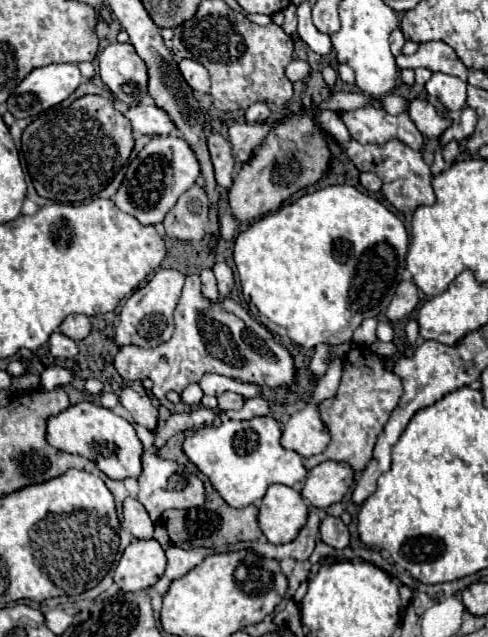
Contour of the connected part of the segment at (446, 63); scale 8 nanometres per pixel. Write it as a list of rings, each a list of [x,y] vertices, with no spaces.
[[[425,42],[419,44],[419,50],[413,56],[397,56],[399,68],[419,68],[425,66],[431,72],[443,72],[467,80],[467,66],[455,56],[455,50],[443,42]]]

